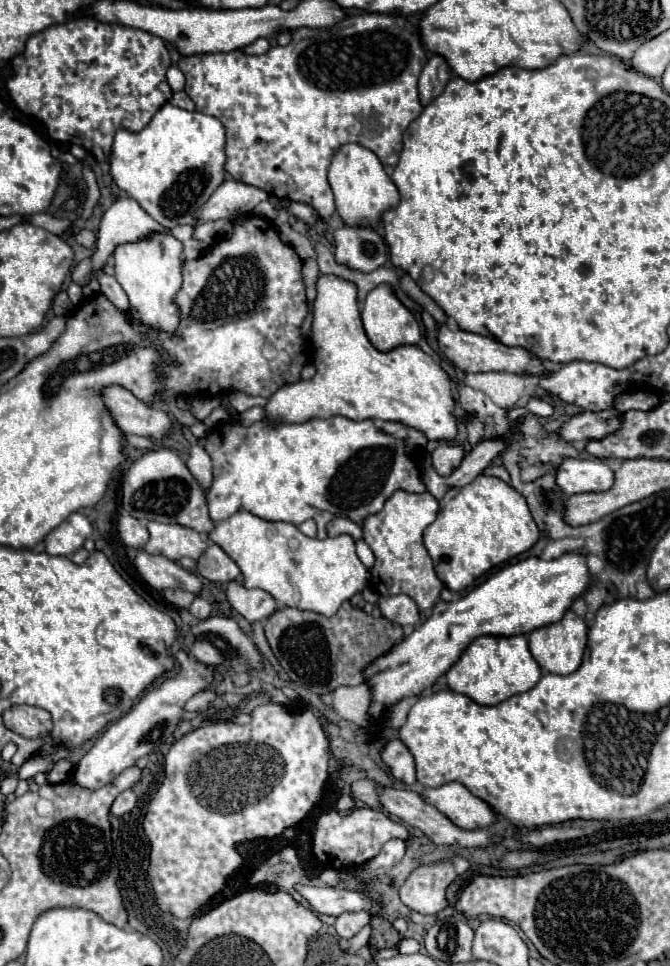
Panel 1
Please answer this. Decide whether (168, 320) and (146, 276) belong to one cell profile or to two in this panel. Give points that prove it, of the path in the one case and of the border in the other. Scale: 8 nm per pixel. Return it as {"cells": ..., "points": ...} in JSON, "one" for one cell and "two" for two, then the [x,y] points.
{"cells":"one","points":[[162,314]]}

